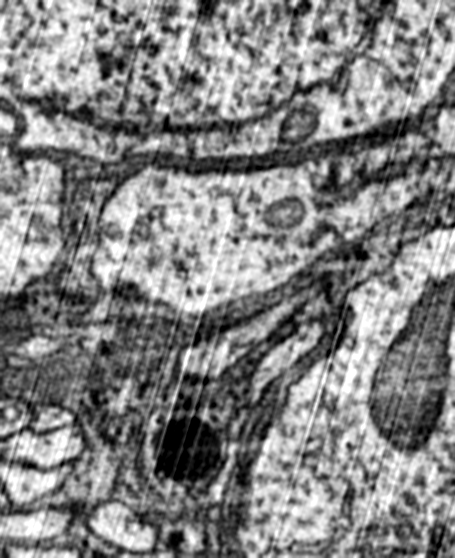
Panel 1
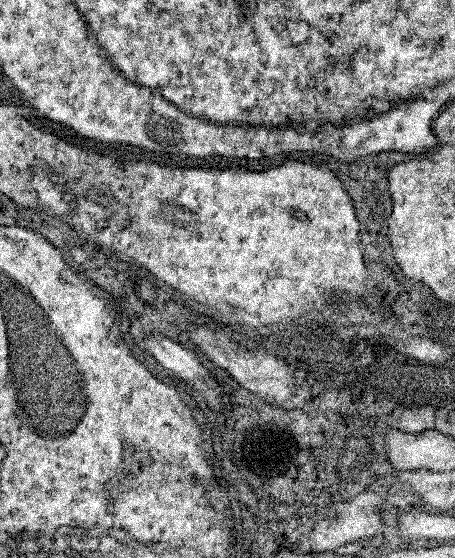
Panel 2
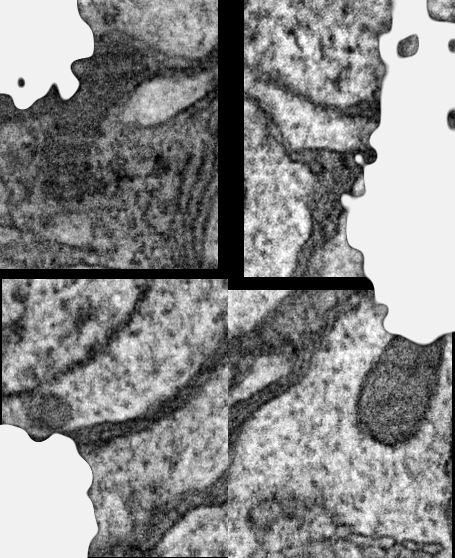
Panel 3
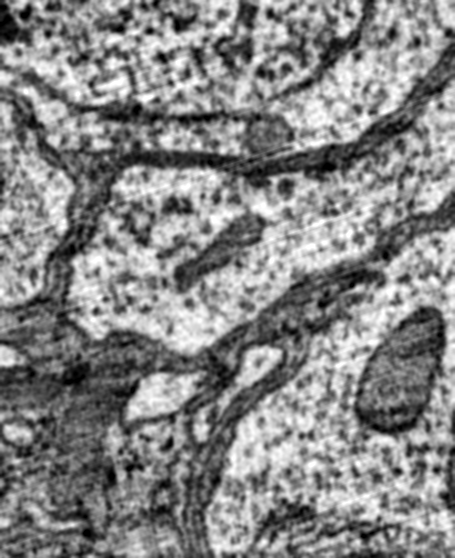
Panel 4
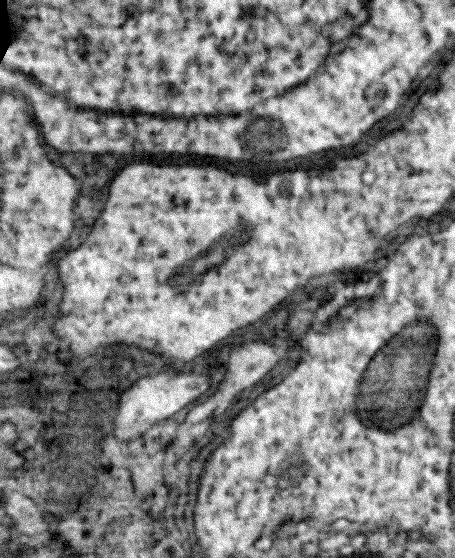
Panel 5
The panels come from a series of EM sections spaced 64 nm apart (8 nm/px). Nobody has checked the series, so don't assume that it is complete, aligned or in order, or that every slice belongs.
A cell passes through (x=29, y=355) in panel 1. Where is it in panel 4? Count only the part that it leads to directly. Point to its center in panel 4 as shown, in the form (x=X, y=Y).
(x=0, y=357)

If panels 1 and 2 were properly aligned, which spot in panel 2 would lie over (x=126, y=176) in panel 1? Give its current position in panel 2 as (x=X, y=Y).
(x=328, y=176)

